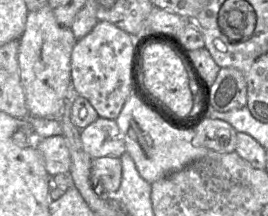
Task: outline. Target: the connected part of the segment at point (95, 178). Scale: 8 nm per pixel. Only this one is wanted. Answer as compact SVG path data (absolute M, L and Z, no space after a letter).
M100 157L92 159L91 182L98 195L116 195L122 178L120 158Z

